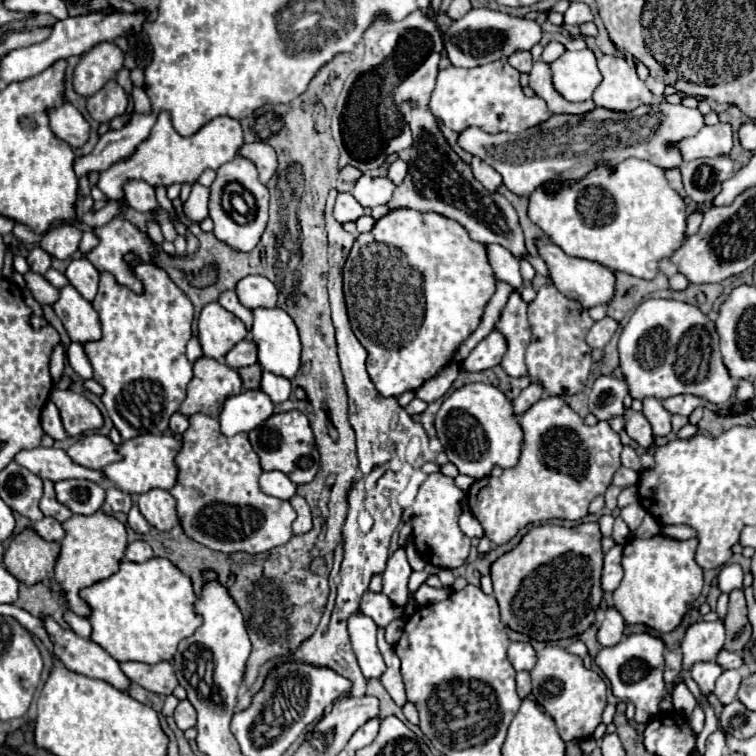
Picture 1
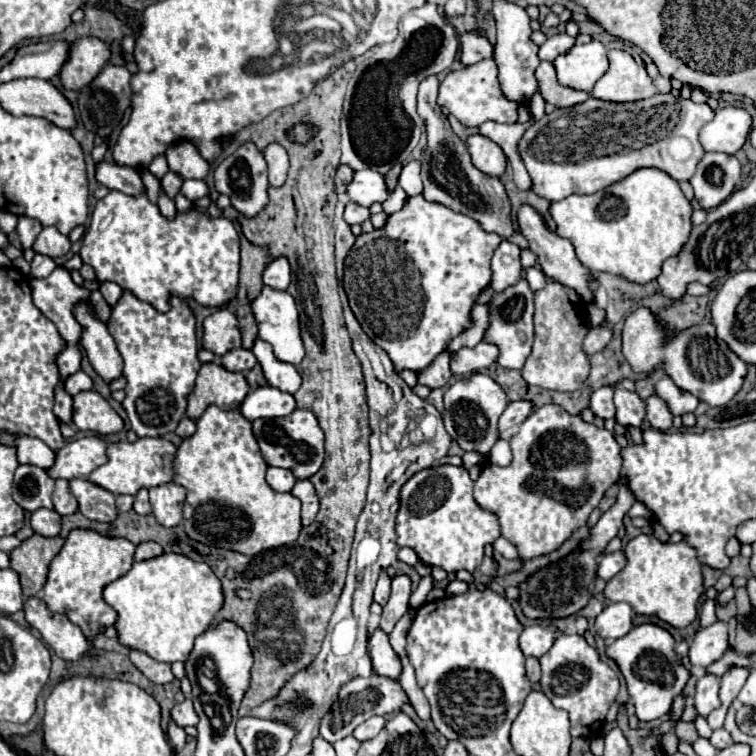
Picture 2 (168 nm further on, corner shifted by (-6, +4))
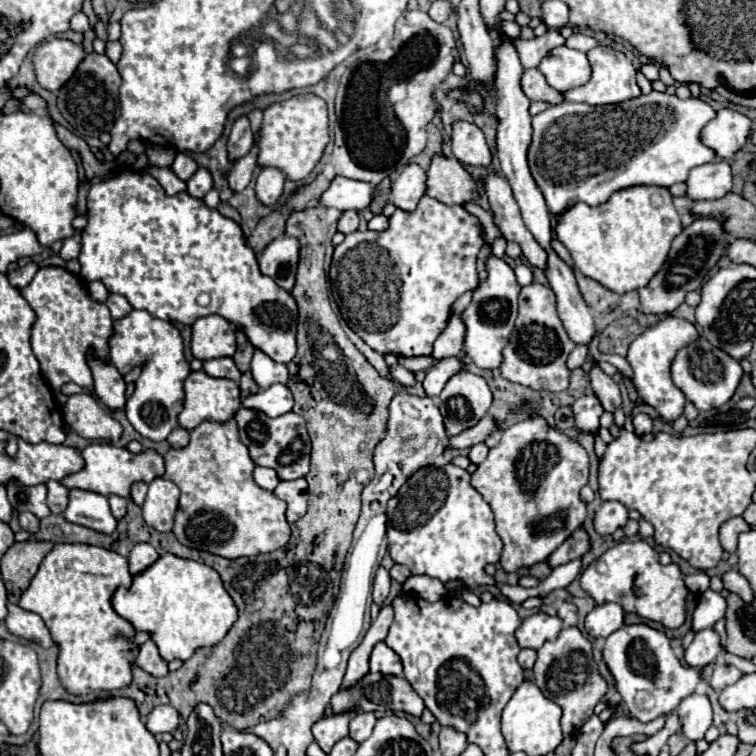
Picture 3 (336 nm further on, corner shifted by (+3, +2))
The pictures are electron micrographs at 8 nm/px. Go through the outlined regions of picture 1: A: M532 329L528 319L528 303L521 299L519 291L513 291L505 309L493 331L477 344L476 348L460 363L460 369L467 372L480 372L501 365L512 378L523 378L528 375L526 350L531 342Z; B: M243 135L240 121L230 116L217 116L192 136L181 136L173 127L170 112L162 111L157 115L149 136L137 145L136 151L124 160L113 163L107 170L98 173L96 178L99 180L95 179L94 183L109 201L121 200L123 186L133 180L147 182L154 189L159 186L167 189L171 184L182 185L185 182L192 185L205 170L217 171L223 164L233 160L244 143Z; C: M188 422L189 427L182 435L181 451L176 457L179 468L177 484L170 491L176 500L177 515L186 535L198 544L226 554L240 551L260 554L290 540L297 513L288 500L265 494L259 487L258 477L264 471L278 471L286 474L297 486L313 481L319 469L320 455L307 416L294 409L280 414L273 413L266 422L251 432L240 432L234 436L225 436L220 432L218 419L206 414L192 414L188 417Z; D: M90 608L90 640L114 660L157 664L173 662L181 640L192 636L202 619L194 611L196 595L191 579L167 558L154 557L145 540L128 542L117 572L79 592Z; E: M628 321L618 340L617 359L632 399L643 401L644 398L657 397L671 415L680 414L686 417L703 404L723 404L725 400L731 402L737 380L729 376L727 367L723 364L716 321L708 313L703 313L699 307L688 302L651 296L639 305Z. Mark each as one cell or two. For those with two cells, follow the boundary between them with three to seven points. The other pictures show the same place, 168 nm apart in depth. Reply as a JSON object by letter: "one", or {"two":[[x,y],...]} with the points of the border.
{"A":{"two":[[496,327],[505,339],[505,353],[500,360],[500,364]]},"B":"one","C":{"two":[[248,433],[247,437],[250,446],[258,457],[260,468],[263,471]]},"D":{"two":[[154,557],[139,562],[123,559]]},"E":{"two":[[662,401],[671,395],[689,393],[698,395],[705,403]]}}

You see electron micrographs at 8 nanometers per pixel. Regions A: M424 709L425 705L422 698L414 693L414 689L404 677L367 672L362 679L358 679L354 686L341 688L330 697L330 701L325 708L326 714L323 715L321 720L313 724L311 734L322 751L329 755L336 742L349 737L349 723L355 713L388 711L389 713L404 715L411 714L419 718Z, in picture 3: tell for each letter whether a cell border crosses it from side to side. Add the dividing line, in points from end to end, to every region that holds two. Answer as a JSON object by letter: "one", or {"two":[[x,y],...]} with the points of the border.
{"A":{"two":[[354,713],[340,713],[326,714]]}}

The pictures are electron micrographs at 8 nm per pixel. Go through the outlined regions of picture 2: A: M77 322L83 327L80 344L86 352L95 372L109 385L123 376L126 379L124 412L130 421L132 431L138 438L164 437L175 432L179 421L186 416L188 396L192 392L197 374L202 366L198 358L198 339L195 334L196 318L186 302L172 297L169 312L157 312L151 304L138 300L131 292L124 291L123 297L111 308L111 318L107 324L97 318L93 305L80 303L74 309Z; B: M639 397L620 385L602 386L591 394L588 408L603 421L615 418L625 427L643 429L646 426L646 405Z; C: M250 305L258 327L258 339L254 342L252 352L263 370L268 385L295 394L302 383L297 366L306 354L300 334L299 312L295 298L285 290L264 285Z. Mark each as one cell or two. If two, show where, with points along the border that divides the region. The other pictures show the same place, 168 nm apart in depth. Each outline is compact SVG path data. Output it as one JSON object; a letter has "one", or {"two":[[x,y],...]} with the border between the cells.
{"A":{"two":[[106,324],[108,333],[112,337],[116,350],[122,358],[122,375]]},"B":{"two":[[614,387],[612,401],[615,417]]},"C":{"two":[[258,339],[266,341],[279,359],[292,363],[296,367]]}}

